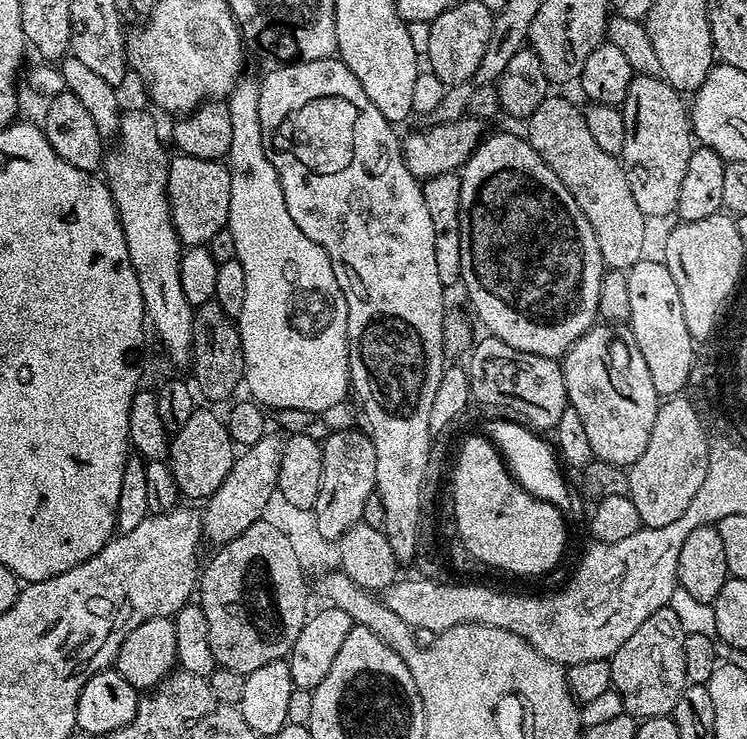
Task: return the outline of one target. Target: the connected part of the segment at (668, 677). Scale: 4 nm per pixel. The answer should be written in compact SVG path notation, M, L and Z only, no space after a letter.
M670 607L659 608L610 658L612 665L612 688L624 703L623 711L640 720L659 716L671 716L682 690L690 681L686 674L685 633L678 614Z

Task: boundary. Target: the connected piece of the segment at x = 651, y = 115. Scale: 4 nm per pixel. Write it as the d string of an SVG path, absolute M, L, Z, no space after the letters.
M633 75L622 105L626 122L626 146L619 159L638 210L644 217L675 213L679 190L694 149L692 118L685 97L660 76Z

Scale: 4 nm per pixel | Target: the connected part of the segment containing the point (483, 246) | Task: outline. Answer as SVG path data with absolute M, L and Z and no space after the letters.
M496 132L485 135L474 154L464 163L460 177L460 233L462 234L462 288L468 291L468 300L476 311L475 319L488 327L491 335L498 337L506 346L514 346L514 350L526 350L539 356L563 357L582 334L592 329L600 315L600 295L602 294L602 278L606 265L598 250L598 238L594 238L594 230L590 222L586 222L586 214L574 202L574 194L566 190L562 178L542 162L542 158L532 149L523 135L515 136L512 132Z

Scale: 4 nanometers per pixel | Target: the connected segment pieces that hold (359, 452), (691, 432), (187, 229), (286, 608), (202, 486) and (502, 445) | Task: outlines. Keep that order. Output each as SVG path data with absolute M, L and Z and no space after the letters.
M364 430L361 432L340 431L329 431L328 437L322 442L322 482L314 509L314 521L325 541L328 542L339 541L340 536L346 534L346 530L350 530L355 524L363 521L366 498L373 496L376 491L376 455L371 435Z
M680 394L665 399L656 409L654 430L642 458L627 469L628 496L638 509L638 518L645 528L670 526L670 522L686 514L686 506L706 479L708 460L704 432L697 424L698 414L680 414Z
M176 154L168 161L168 212L172 215L174 230L181 245L208 246L219 232L223 233L228 226L230 214L230 170L227 163L206 158L194 158Z
M259 519L228 544L219 545L214 552L212 561L203 565L198 577L198 603L210 625L210 650L214 650L217 665L249 676L261 666L291 656L294 642L298 642L298 634L310 615L310 584L304 581L306 573L294 554L291 536Z
M197 406L194 414L190 414L189 420L182 425L182 430L178 430L171 437L166 461L172 470L177 493L181 497L189 496L190 499L199 502L208 500L218 490L230 474L231 466L238 455L227 423L221 417L219 420L211 412L211 407L204 407L208 406Z
M510 418L487 419L483 426L483 435L499 449L500 455L504 457L505 464L516 481L536 500L550 503L565 516L571 515L572 494L564 478L559 457L551 443L542 440L539 437L541 435L527 425Z

